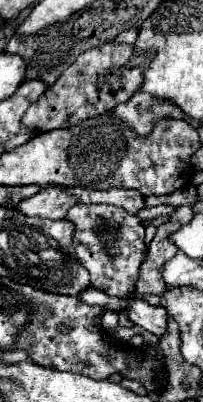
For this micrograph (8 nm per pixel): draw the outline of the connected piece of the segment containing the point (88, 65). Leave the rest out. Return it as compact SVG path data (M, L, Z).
M102 44L92 50L86 50L76 58L76 62L66 68L60 78L34 102L24 114L24 126L34 132L48 132L54 128L70 128L86 118L94 118L114 108L120 102L126 102L142 82L142 66L132 70L124 68L124 64L134 54L132 46L116 46Z

